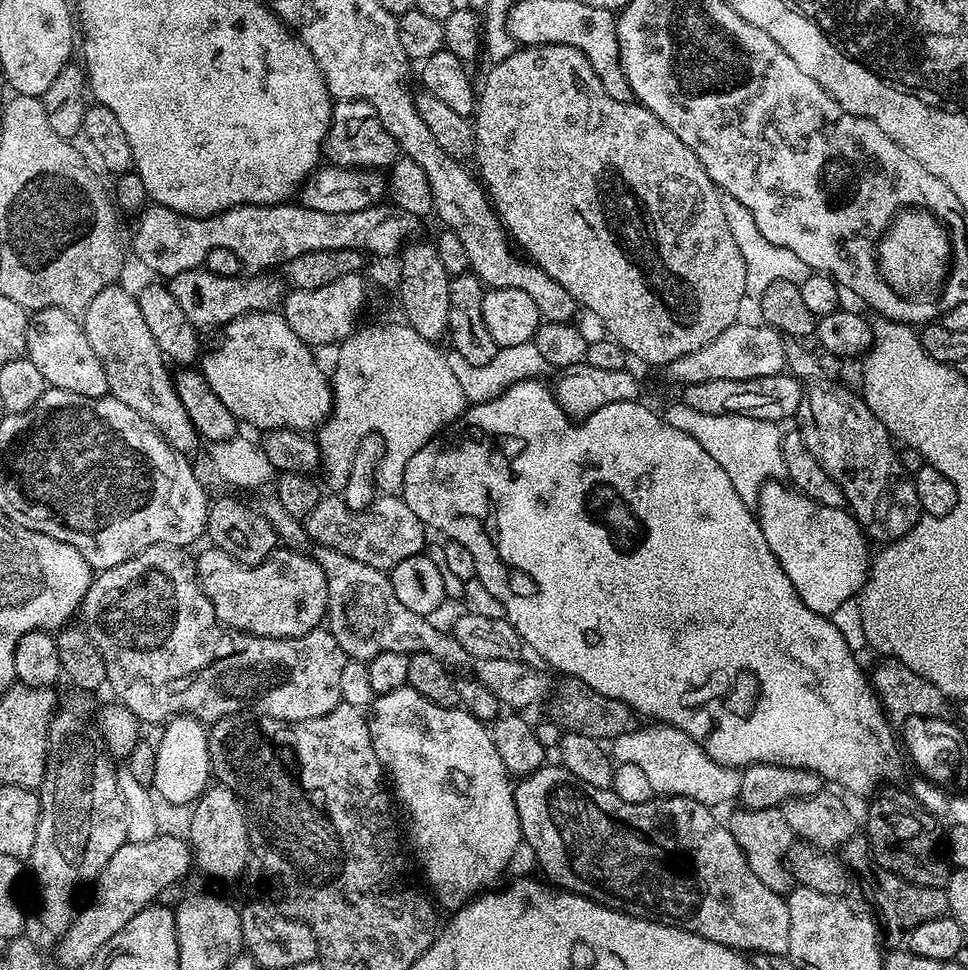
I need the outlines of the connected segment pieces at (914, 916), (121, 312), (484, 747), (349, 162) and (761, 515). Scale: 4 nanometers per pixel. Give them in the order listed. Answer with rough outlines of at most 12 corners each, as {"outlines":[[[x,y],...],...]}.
{"outlines":[[[867,835],[844,843],[867,911],[887,943],[903,945],[948,915],[944,888],[874,866]],[[114,283],[82,314],[111,396],[175,452],[198,445],[138,310]],[[372,700],[435,903],[499,885],[522,837],[485,721]],[[336,100],[323,155],[388,170],[401,151],[368,100]],[[761,488],[762,534],[798,598],[831,617],[864,587],[856,517]]]}

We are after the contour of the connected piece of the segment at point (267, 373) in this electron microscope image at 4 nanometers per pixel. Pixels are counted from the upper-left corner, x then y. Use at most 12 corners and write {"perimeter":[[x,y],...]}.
{"perimeter":[[276,310],[198,361],[237,421],[319,429],[332,385]]}

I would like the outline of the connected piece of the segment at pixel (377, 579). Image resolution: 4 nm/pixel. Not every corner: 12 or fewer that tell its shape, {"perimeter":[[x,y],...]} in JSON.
{"perimeter":[[317,547],[327,631],[353,661],[469,656],[402,606],[387,571]]}

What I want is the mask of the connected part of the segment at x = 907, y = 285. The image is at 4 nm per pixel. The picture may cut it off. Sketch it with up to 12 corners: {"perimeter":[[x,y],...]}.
{"perimeter":[[903,209],[881,235],[876,266],[901,296],[947,277],[947,229]]}

